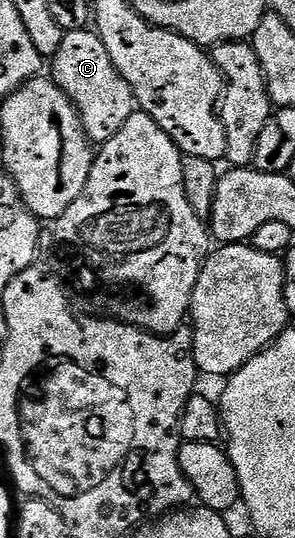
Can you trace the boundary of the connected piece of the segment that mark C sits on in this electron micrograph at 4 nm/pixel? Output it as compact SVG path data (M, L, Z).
M79 28L73 32L65 32L58 54L51 57L50 68L51 64L51 79L56 81L56 85L63 92L71 96L73 104L80 109L93 145L105 144L111 136L118 134L118 130L126 126L126 118L130 118L137 111L136 95L130 82L126 82L126 78L118 74L114 62L110 60L109 51L95 30Z

